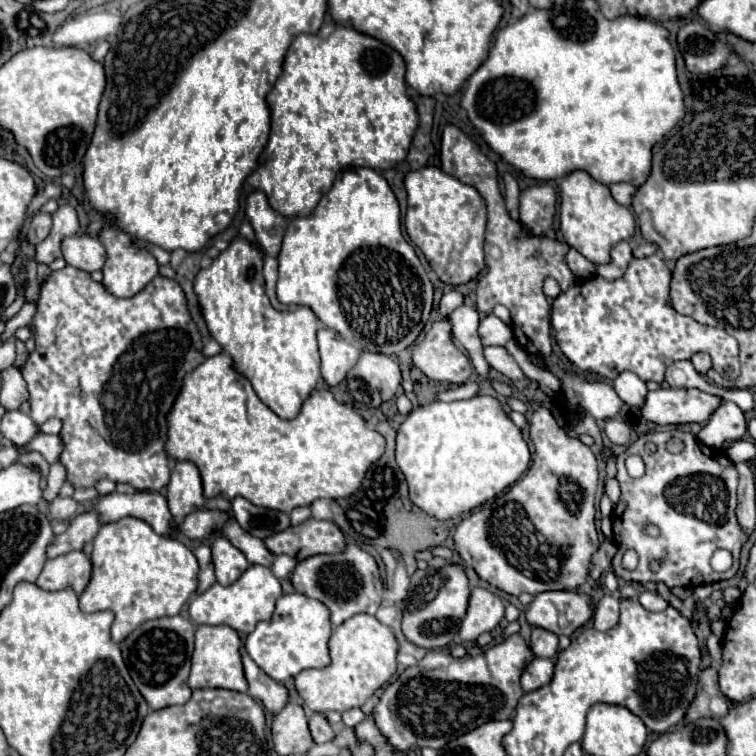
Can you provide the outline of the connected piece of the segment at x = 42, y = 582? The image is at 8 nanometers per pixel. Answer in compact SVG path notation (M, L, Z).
M73 550L49 558L35 584L43 590L61 590L71 586L77 594L81 594L89 584L91 574L93 574L93 564L89 556L83 550Z

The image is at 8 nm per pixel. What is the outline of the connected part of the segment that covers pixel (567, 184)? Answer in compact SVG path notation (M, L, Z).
M583 170L569 172L561 184L561 208L559 208L559 228L563 232L565 242L583 254L593 264L609 262L609 250L613 244L621 240L629 240L635 232L635 220L629 208L617 204L609 192L609 188L597 180L593 180Z

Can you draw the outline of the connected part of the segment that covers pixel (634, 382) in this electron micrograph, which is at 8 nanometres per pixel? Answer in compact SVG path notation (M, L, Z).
M621 372L615 380L613 380L613 388L617 392L617 396L633 406L633 408L641 408L641 404L645 404L645 396L647 396L647 386L645 382L633 374L633 372Z

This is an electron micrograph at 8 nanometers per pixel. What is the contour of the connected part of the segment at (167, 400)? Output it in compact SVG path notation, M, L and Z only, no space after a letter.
M65 266L63 270L55 270L49 274L49 278L41 284L39 290L39 300L37 300L37 314L33 318L33 328L35 328L35 350L31 352L29 360L27 360L27 370L25 366L21 368L21 374L29 386L29 394L31 394L31 418L35 424L43 424L49 418L59 418L63 420L63 430L61 430L61 438L65 442L65 450L61 454L61 462L67 468L67 478L73 482L73 486L93 486L99 478L109 478L113 482L127 482L137 490L149 490L149 492L159 492L161 488L165 488L169 484L169 454L165 452L165 444L167 444L167 414L171 412L179 392L181 392L181 384L183 378L193 372L193 368L197 368L197 364L205 362L205 354L203 354L203 336L197 328L197 324L191 322L191 316L187 312L187 302L185 302L185 292L183 288L171 280L171 278L163 278L157 276L153 278L139 294L131 296L131 298L117 298L113 294L107 292L107 288L99 282L95 282L87 272L77 270L73 266Z

